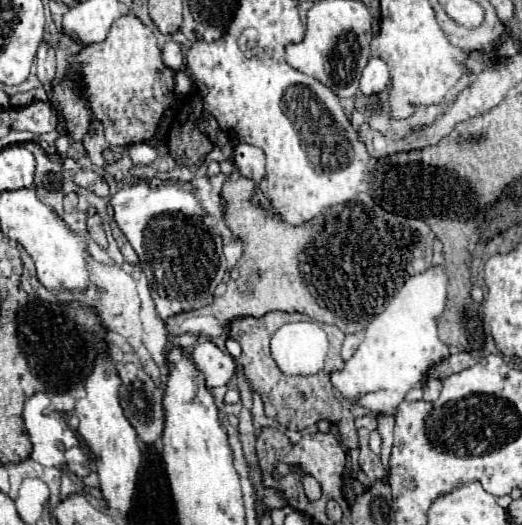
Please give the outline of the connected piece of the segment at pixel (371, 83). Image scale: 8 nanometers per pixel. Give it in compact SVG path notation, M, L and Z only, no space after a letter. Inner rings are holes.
M372 57L366 65L366 69L362 71L362 77L360 77L360 91L364 95L372 95L372 93L380 93L386 89L390 81L390 75L388 75L388 67L382 59L378 57Z

